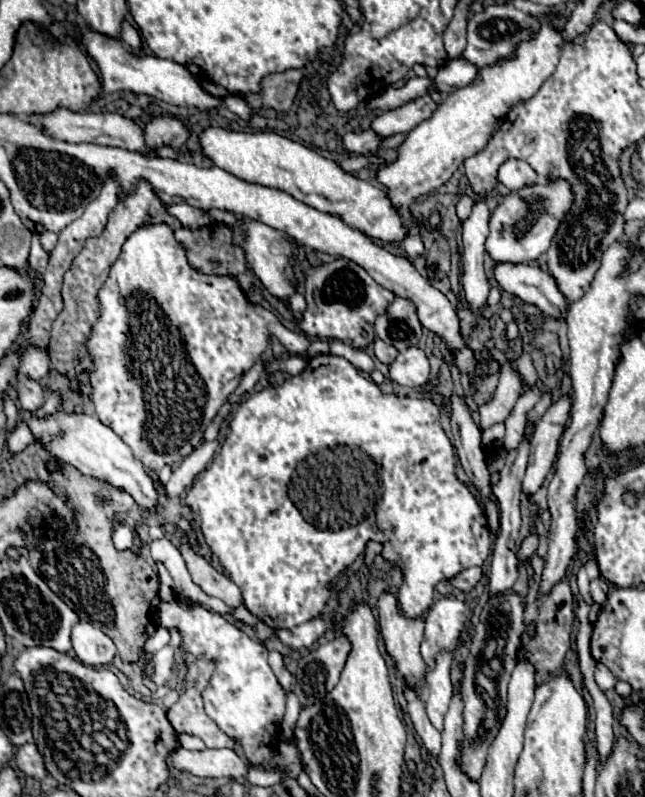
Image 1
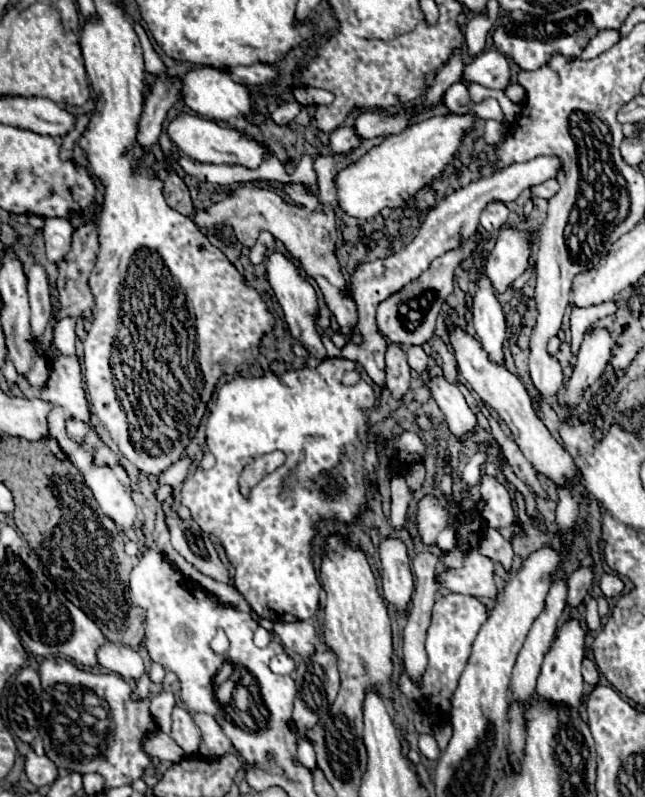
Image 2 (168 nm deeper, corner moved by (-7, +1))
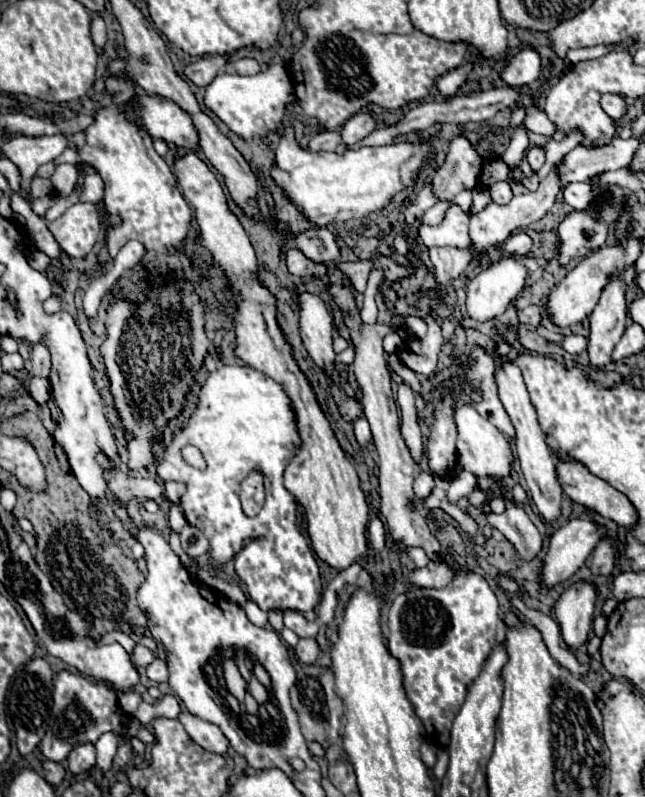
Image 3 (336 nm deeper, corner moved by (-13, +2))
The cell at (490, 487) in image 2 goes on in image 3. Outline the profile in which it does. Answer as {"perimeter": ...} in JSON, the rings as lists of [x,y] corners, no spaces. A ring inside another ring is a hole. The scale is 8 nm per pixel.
{"perimeter":[[[509,505],[507,511],[501,515],[489,513],[489,523],[515,545],[523,559],[533,559],[541,551],[541,533],[537,531],[523,507]]]}

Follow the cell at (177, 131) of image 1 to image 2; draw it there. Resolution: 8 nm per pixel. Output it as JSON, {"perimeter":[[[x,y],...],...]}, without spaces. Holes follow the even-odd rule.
{"perimeter":[[[153,162],[153,170],[157,170],[157,176],[163,178],[165,182],[165,188],[163,188],[163,194],[165,194],[165,200],[169,202],[169,206],[173,206],[173,210],[189,216],[193,214],[193,202],[189,198],[189,188],[185,186],[185,182],[167,170],[167,166],[161,166],[159,162]]]}

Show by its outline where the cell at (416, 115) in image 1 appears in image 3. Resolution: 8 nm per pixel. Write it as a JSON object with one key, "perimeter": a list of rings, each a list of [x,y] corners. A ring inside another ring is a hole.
{"perimeter":[[[357,113],[341,129],[343,143],[345,145],[355,145],[355,143],[363,141],[373,131],[375,131],[375,119],[369,113]]]}

